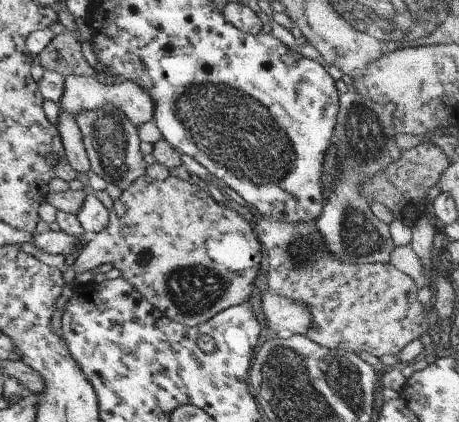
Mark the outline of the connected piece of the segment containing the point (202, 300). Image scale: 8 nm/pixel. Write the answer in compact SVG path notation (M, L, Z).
M144 175L139 177L138 180L133 181L131 185L121 193L121 196L113 201L113 207L108 211L107 226L97 234L89 236L87 243L85 243L83 249L79 251L75 259L73 269L75 273L79 273L109 263L112 268L117 269L117 271L121 273L121 278L125 279L125 282L134 291L137 291L143 299L153 308L157 309L164 317L167 317L171 322L192 327L208 321L213 315L224 311L230 306L242 304L251 296L253 280L256 278L261 261L261 249L254 235L252 223L245 221L239 213L215 202L210 195L207 195L203 189L199 189L197 185L170 176L163 180L151 180Z

